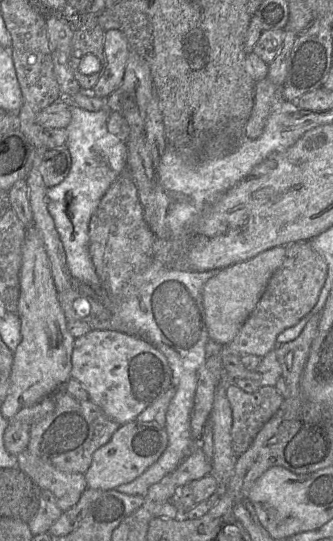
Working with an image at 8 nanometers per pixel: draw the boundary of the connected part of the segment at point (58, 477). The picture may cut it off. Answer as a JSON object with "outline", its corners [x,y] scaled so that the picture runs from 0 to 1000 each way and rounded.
{"outline":[[[75,832],[48,847],[48,861],[123,904],[153,908],[186,946],[216,939],[261,902],[252,876],[174,869]]]}

